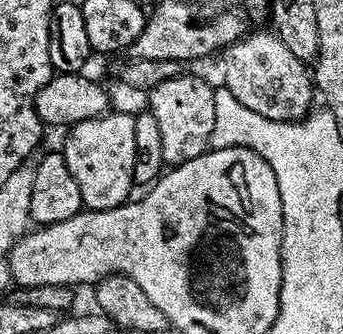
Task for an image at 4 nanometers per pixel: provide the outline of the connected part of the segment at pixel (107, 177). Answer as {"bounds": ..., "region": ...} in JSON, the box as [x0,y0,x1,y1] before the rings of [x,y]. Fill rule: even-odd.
{"bounds":[61,112,135,210],"region":[[[108,112],[75,123],[66,131],[67,139],[63,142],[61,153],[65,164],[69,164],[69,172],[73,172],[73,180],[77,180],[77,188],[81,192],[81,200],[88,210],[108,210],[122,206],[132,197],[131,190],[135,186],[133,180],[133,128],[135,114],[114,114]]]}

